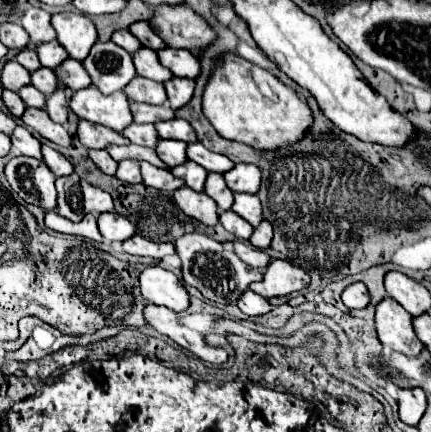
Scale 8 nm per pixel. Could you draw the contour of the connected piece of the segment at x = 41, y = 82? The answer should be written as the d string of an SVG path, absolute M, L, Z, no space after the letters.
M40 68L32 72L32 86L38 88L44 96L50 96L50 92L58 90L58 80L50 68Z

